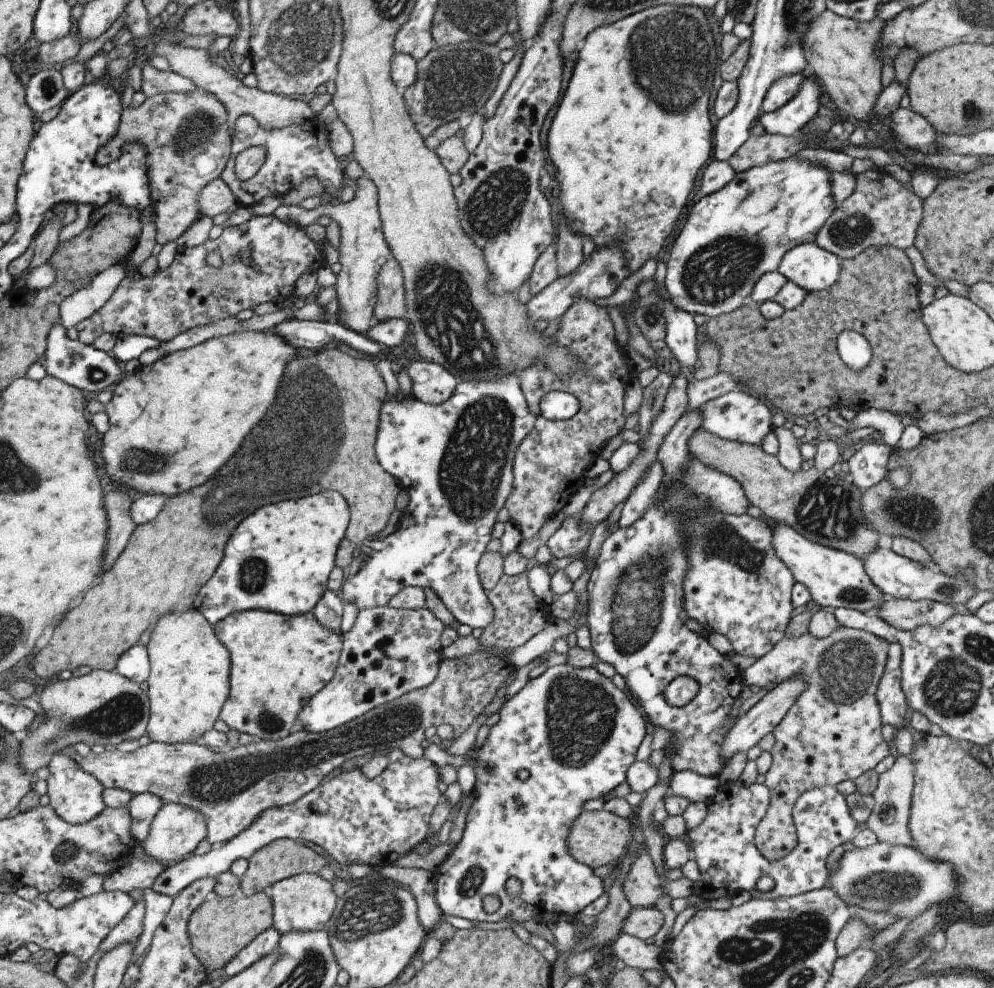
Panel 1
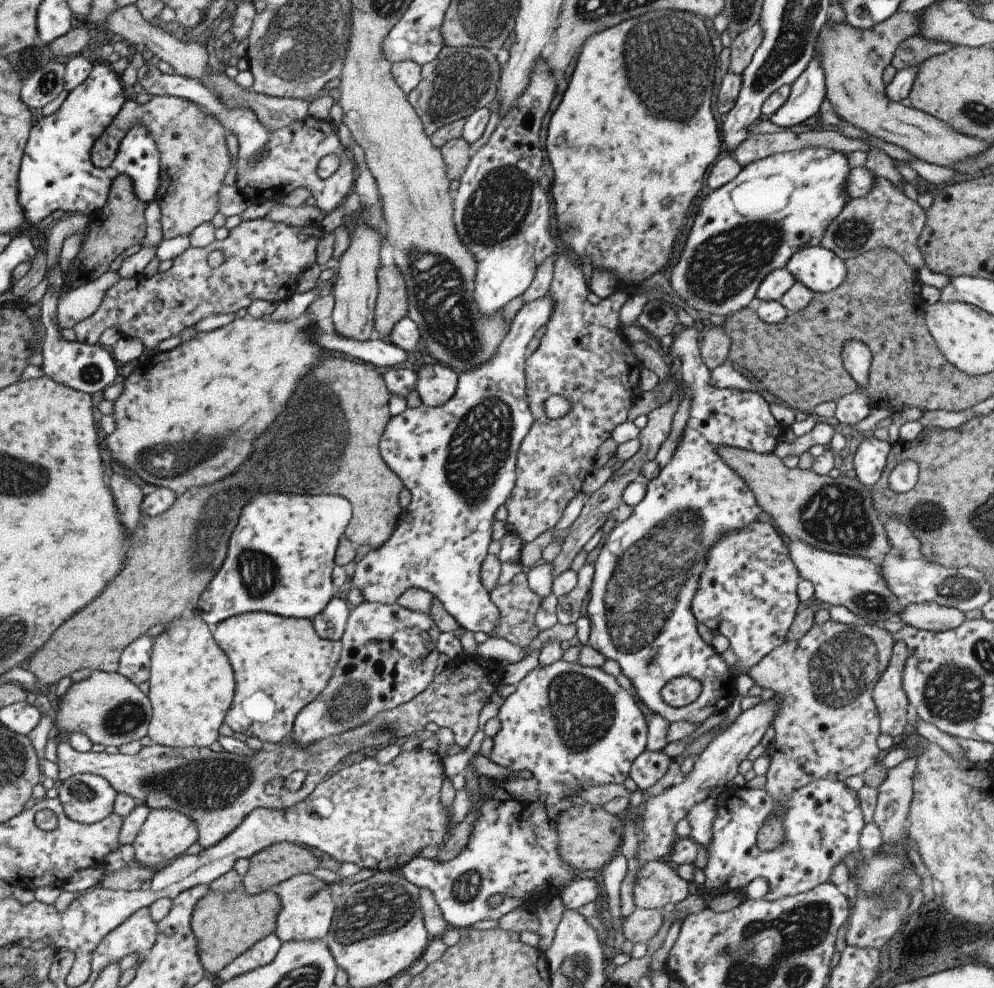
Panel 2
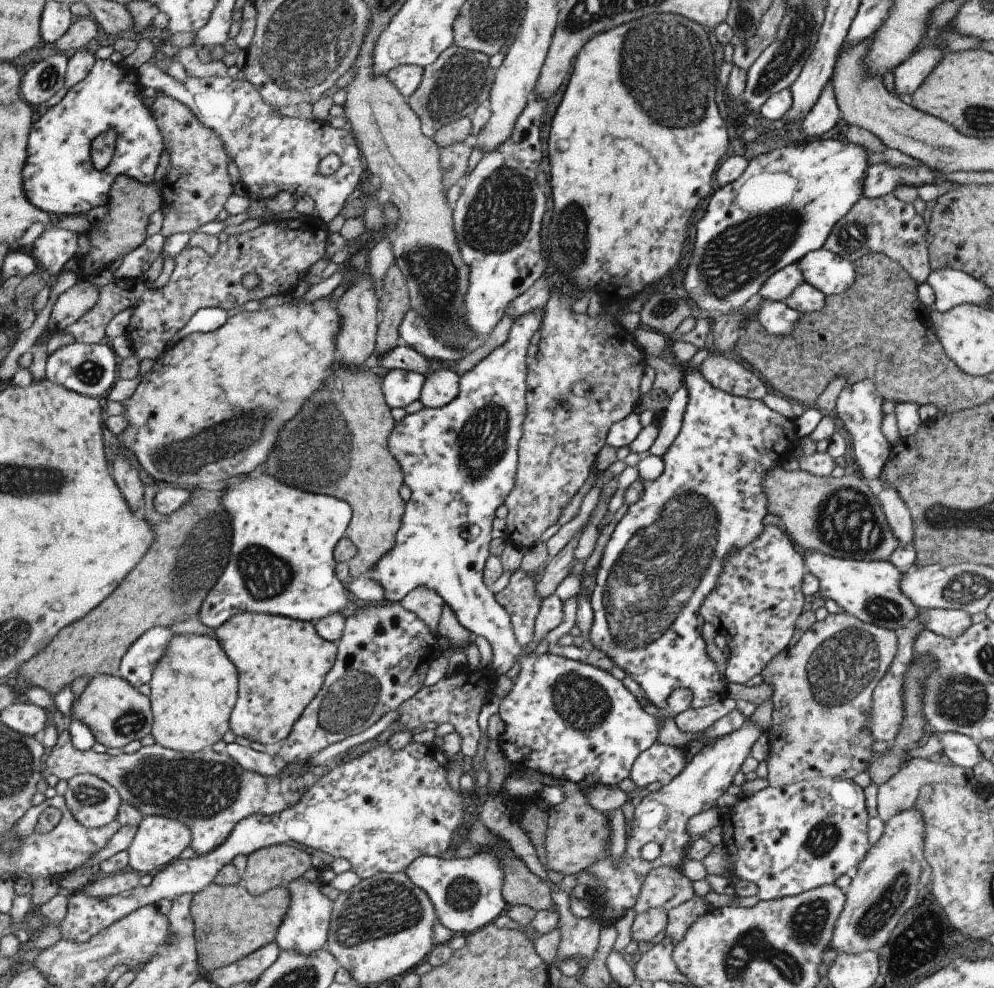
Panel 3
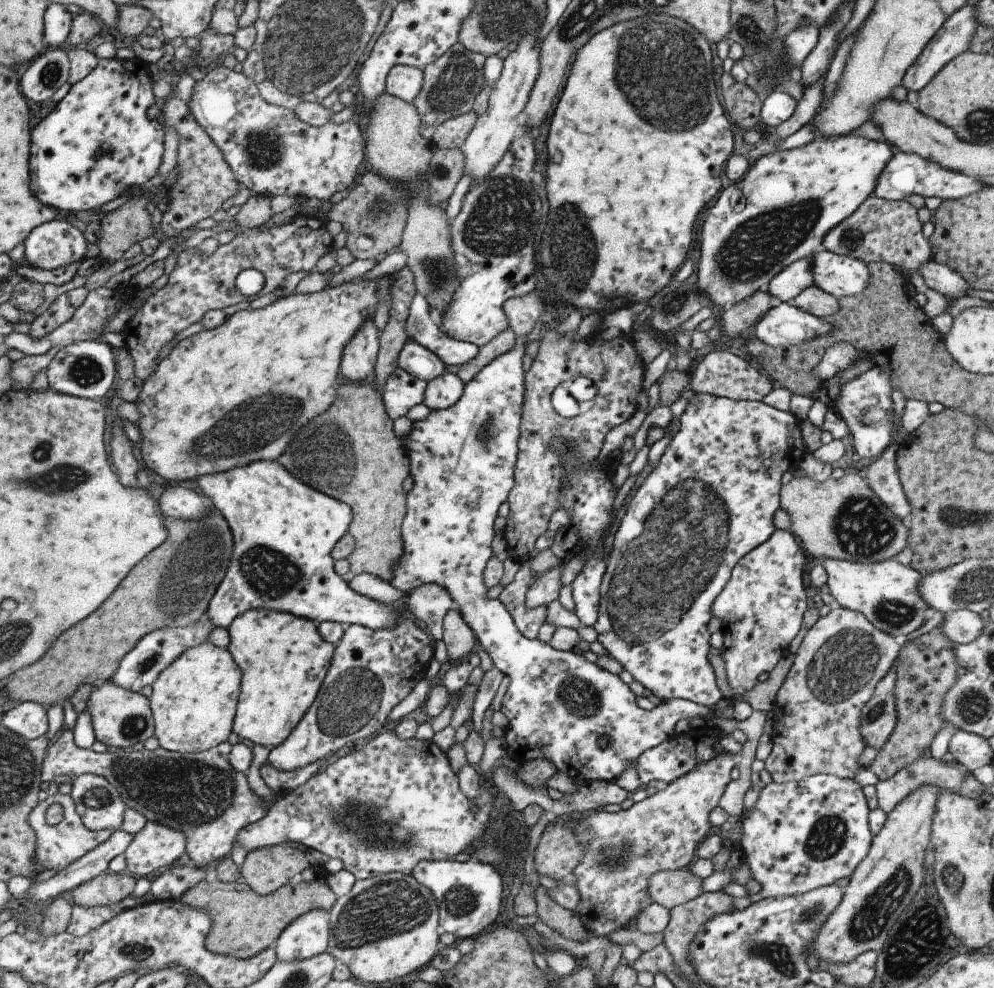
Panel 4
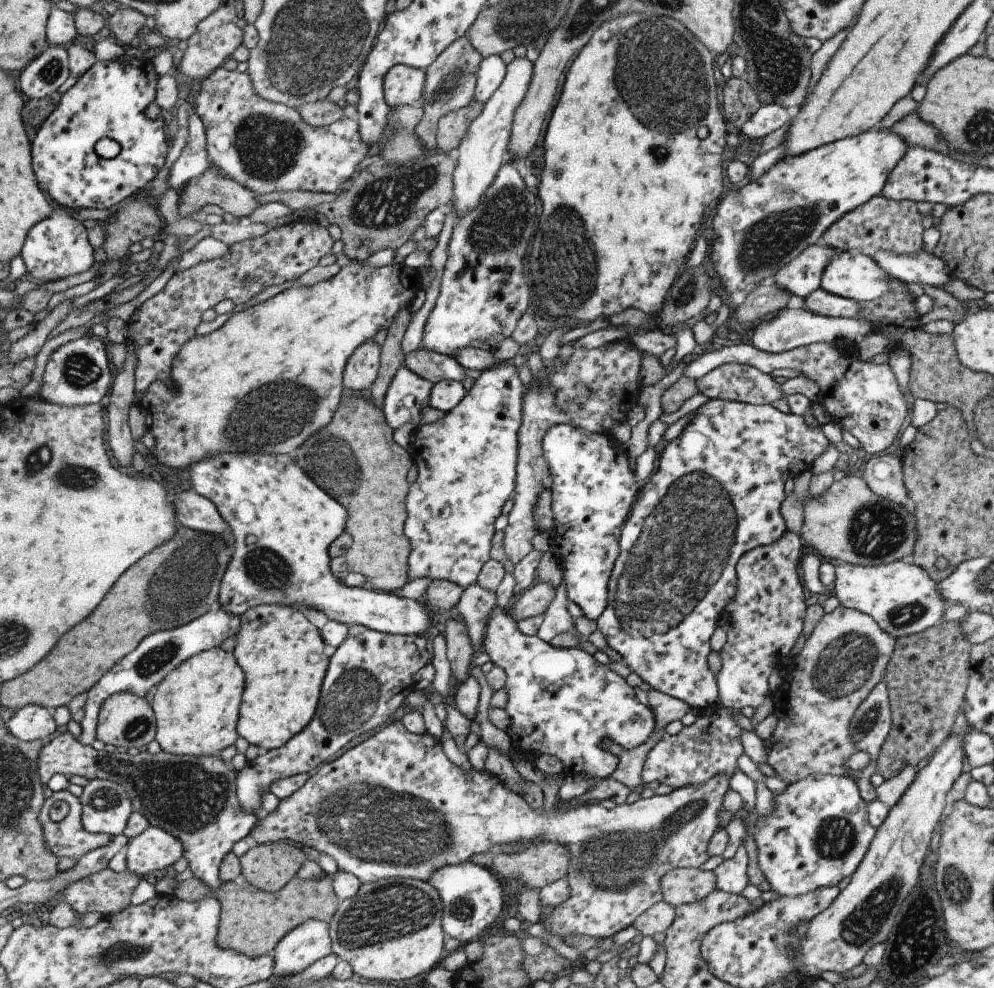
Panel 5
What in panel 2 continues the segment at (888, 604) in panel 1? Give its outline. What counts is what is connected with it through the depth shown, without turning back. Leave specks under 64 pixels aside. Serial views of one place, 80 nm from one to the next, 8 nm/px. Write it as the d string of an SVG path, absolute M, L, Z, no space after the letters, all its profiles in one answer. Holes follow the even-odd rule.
M907 604L899 612L899 621L907 626L930 632L945 632L957 628L965 620L963 612L937 604Z

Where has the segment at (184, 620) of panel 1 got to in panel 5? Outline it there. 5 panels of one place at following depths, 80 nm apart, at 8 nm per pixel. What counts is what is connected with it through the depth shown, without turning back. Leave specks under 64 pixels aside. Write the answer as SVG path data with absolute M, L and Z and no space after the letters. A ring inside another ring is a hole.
M223 648L195 654L179 668L175 668L154 695L156 713L156 741L162 751L181 756L218 756L221 750L234 745L238 732L245 672L233 653Z

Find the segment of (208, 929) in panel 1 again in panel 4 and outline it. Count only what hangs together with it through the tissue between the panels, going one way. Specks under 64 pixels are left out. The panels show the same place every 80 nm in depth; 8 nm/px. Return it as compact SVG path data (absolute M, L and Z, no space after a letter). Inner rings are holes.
M213 878L199 882L181 898L184 904L204 904L213 914L215 922L207 939L207 948L215 954L235 956L239 959L254 959L267 948L274 948L279 934L295 918L307 914L309 910L323 910L327 913L335 904L335 900L335 894L331 892L329 884L316 879L310 882L297 880L296 883L281 886L273 893L261 895L244 880L227 883Z

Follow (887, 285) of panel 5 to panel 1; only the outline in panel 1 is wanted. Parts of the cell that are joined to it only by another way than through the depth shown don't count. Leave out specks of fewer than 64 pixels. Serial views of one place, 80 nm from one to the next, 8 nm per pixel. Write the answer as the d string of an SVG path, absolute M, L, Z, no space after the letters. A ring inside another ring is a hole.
M801 242L783 254L777 271L807 293L830 289L837 282L841 260L815 243Z

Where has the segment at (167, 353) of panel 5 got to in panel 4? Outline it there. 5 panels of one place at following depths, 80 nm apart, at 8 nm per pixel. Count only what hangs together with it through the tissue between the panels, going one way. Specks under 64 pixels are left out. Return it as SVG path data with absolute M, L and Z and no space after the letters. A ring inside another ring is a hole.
M299 214L291 222L267 230L244 229L229 244L221 245L213 256L199 254L196 247L183 250L167 284L145 300L126 327L126 347L135 360L135 376L147 382L161 366L162 360L155 360L161 348L189 326L201 322L205 311L235 307L240 302L249 303L273 292L289 274L301 270L313 272L313 266L329 246L332 246L332 237L321 220ZM249 268L263 272L265 276L265 286L255 296L244 296L236 284L241 272Z

